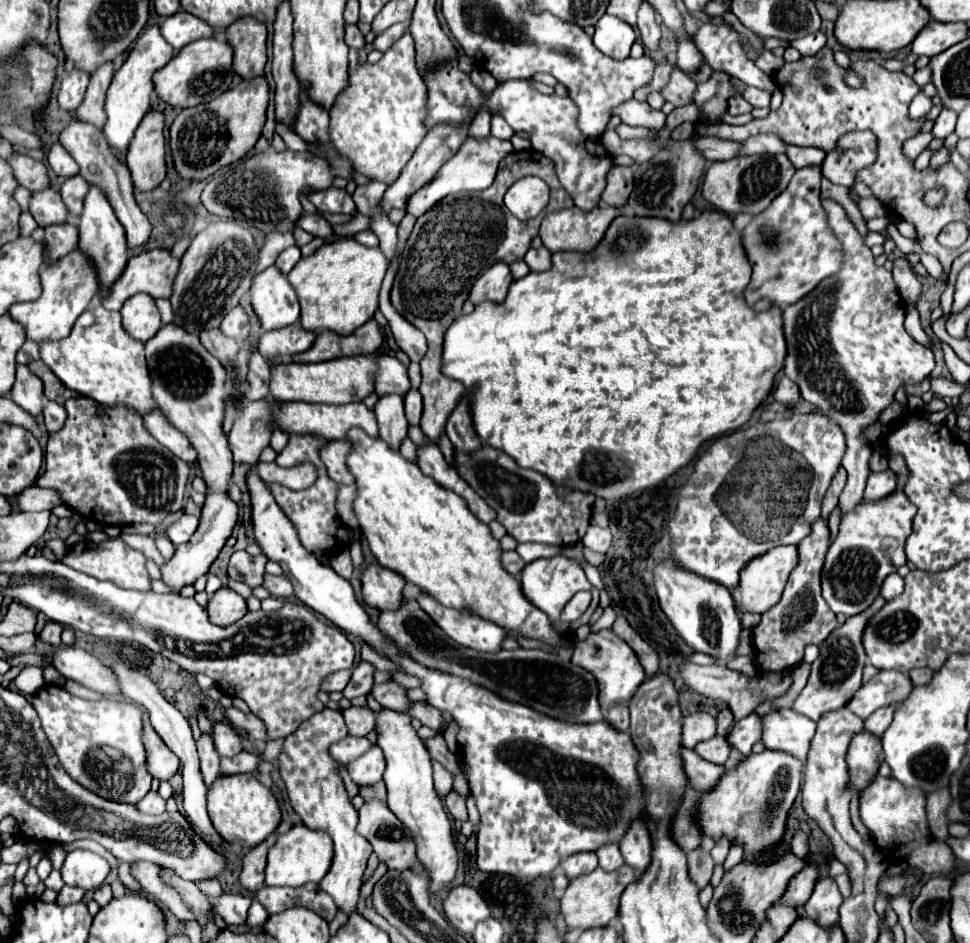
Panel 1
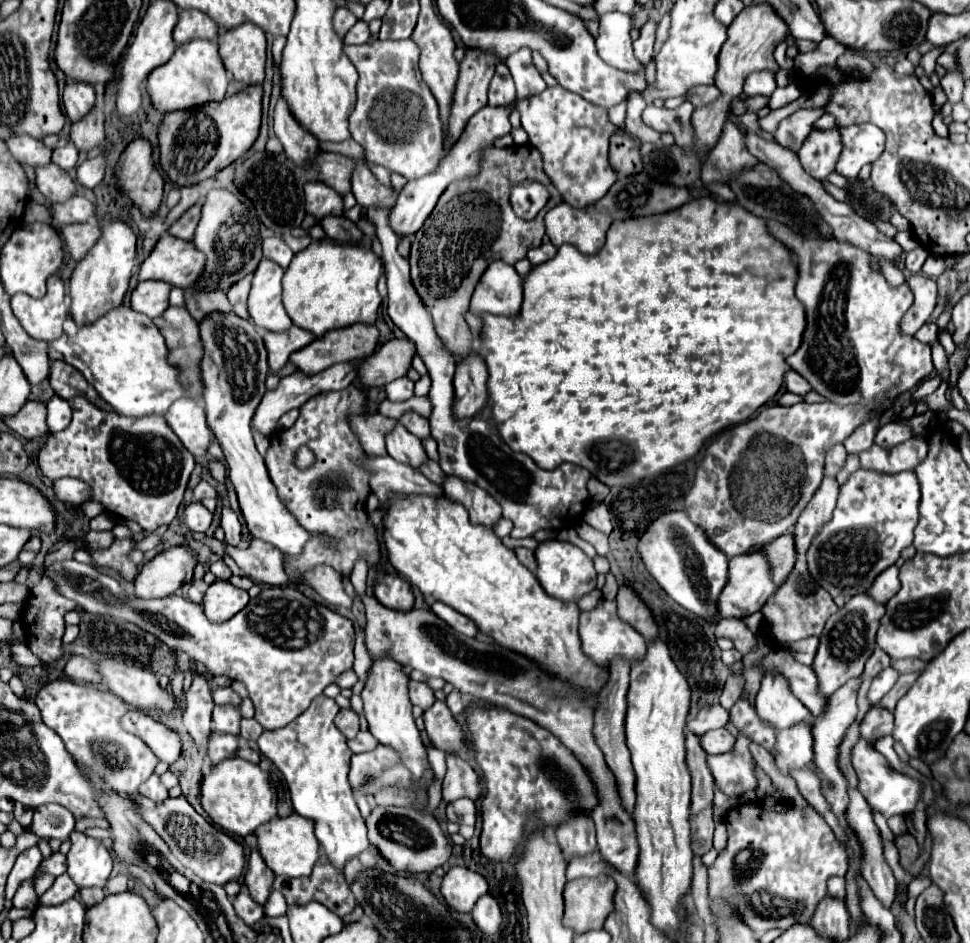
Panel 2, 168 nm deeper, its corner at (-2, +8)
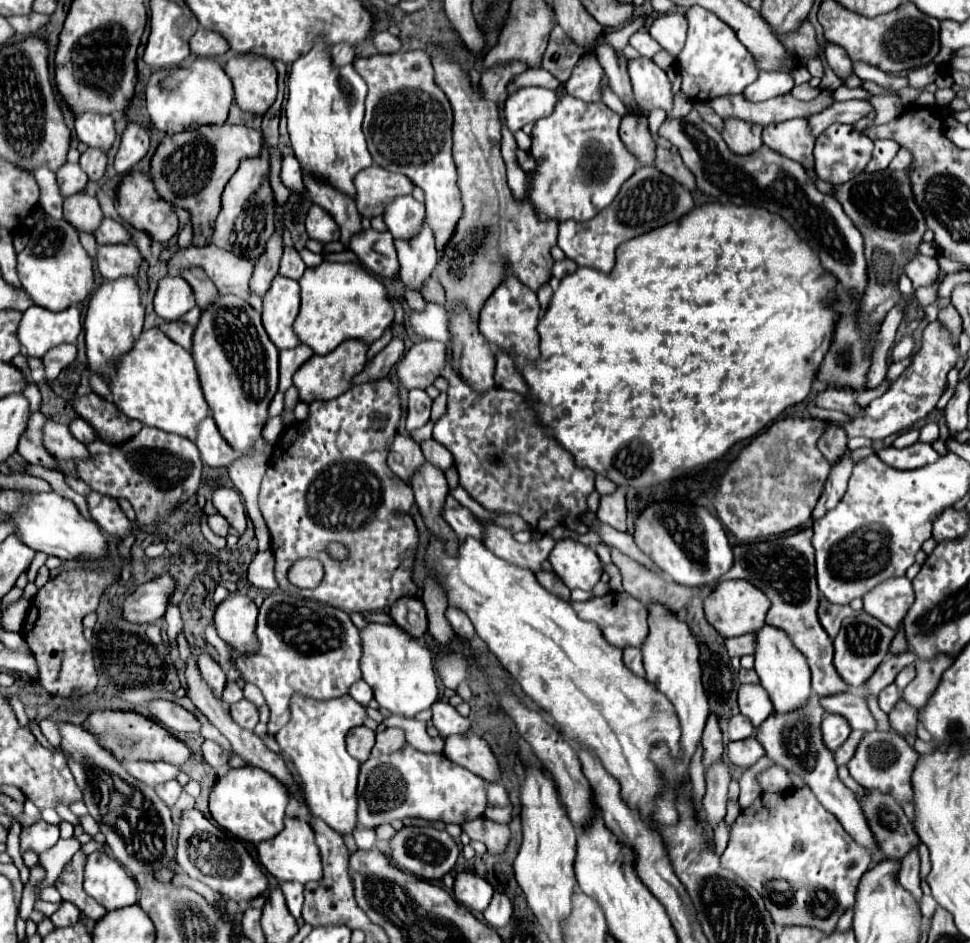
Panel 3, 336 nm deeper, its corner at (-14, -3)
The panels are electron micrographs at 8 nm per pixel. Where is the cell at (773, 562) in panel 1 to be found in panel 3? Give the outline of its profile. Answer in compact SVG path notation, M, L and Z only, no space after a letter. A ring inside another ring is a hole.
M736 579L736 581L722 581L710 595L704 597L704 613L706 621L722 635L722 637L738 637L744 633L754 633L760 627L764 627L764 617L770 607L768 597L754 587L750 581Z

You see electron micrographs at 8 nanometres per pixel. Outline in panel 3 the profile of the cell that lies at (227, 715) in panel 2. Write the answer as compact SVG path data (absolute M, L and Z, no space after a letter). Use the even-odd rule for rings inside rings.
M242 699L242 701L234 703L230 707L230 711L232 711L232 719L240 727L244 727L244 729L254 729L256 727L256 723L258 723L258 709L248 699Z

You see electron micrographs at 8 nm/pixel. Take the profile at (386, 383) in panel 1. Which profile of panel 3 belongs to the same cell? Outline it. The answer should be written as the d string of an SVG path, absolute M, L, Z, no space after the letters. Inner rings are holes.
M412 389L410 391L410 395L408 395L408 417L406 417L408 431L420 429L422 425L428 423L430 405L432 405L432 399L426 395L424 389Z

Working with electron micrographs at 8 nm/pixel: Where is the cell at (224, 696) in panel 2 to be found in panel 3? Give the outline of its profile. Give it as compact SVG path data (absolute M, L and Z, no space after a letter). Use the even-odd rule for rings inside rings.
M228 681L228 685L224 687L224 693L222 693L222 699L226 701L226 703L236 703L236 701L240 701L244 695L242 695L242 687L236 683L236 681Z

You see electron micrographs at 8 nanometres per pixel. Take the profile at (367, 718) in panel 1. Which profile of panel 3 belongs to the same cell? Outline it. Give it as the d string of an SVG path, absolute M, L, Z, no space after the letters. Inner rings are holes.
M354 727L346 735L346 745L348 753L360 763L364 763L374 747L374 731L370 731L368 727Z

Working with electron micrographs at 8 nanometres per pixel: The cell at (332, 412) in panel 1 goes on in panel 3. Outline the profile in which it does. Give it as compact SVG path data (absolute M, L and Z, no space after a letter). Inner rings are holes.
M396 435L392 447L390 447L390 455L388 455L388 467L404 481L410 483L410 475L414 475L414 471L418 471L418 467L422 467L422 463L426 463L420 445L416 441L412 441L410 437L402 437Z

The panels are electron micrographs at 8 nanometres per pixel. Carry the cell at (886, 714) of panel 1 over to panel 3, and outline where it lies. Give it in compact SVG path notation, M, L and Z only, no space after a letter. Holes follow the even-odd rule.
M938 655L938 659L916 659L916 677L906 685L904 699L916 709L922 709L932 691L938 687L942 673L952 663L954 659L946 659L946 655Z

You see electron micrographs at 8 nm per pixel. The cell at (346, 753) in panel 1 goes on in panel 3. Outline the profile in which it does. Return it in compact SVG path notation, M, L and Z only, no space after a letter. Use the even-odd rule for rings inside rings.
M388 727L380 733L376 733L376 745L372 749L372 755L388 755L388 753L398 751L402 745L406 745L404 729Z

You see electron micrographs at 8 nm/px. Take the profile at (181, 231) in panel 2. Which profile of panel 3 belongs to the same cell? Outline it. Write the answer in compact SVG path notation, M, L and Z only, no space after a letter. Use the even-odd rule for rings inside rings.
M206 125L196 131L168 135L158 145L150 161L150 179L156 187L156 193L162 199L190 213L196 247L204 247L210 243L214 221L222 209L220 197L222 197L224 185L238 169L240 159L258 155L260 149L262 149L262 133L256 129L240 127L240 125L236 127Z

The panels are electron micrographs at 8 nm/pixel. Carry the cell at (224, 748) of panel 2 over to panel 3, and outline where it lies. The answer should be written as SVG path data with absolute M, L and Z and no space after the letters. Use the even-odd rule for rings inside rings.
M204 741L202 743L202 755L204 755L206 763L216 771L218 778L222 777L230 769L228 765L228 757L230 755L218 743Z

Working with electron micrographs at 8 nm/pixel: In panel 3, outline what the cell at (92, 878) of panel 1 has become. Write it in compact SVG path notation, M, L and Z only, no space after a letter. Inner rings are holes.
M106 853L88 855L84 869L84 891L104 905L106 911L122 909L138 901L136 881L120 867L114 857Z

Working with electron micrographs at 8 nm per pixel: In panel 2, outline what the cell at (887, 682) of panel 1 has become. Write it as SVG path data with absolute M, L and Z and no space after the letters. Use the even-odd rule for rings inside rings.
M888 666L888 668L884 668L884 670L872 680L870 690L868 690L868 700L870 700L872 706L876 706L886 692L890 692L890 688L896 684L898 676L900 676L898 670L894 670L892 666Z

